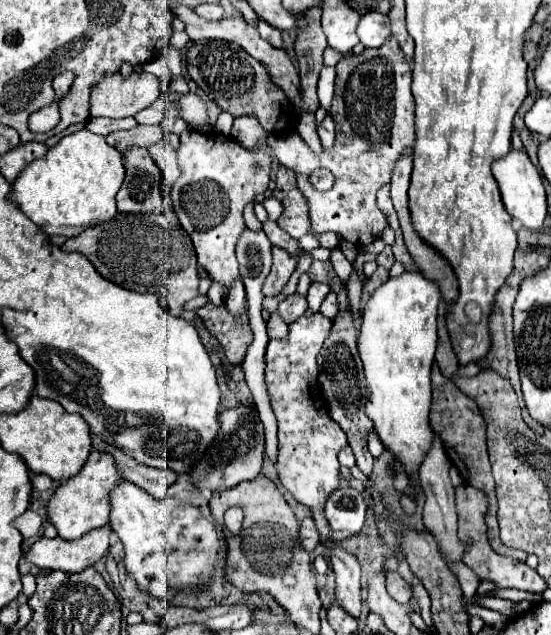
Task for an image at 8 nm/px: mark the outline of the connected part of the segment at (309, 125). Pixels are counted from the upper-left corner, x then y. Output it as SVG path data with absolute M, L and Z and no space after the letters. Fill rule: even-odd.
M302 114L300 120L298 120L298 126L296 126L296 132L300 134L300 138L302 138L310 148L314 148L316 152L322 152L320 138L318 138L318 134L316 134L314 114Z

